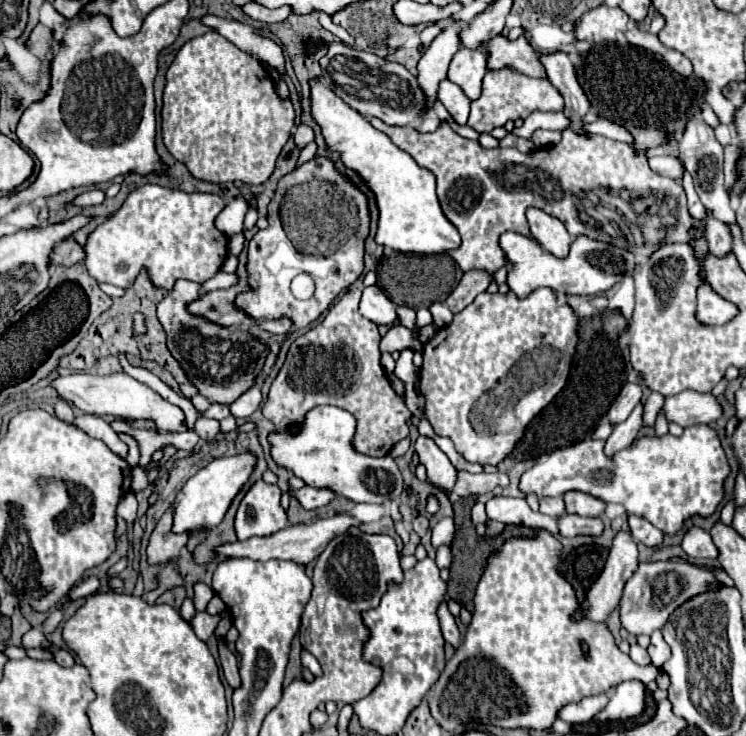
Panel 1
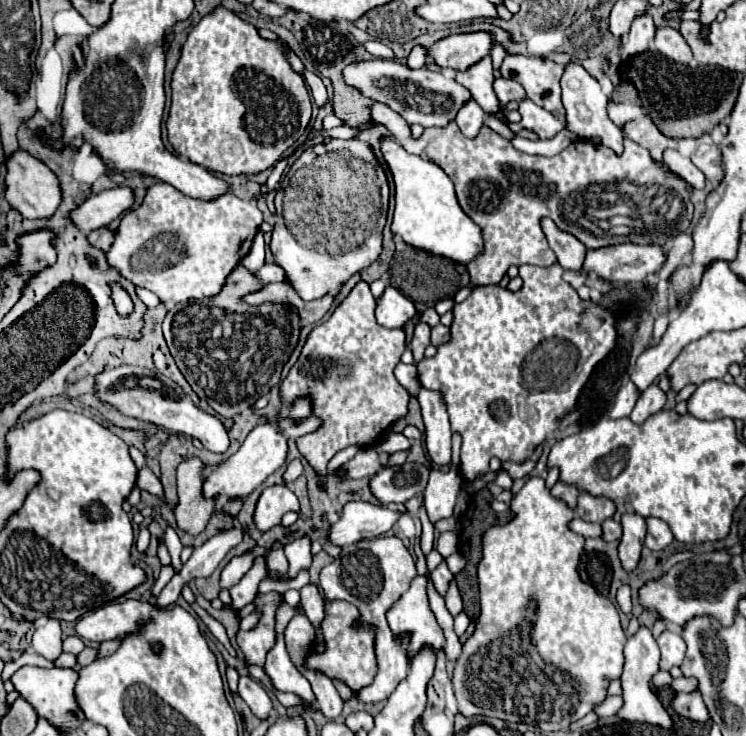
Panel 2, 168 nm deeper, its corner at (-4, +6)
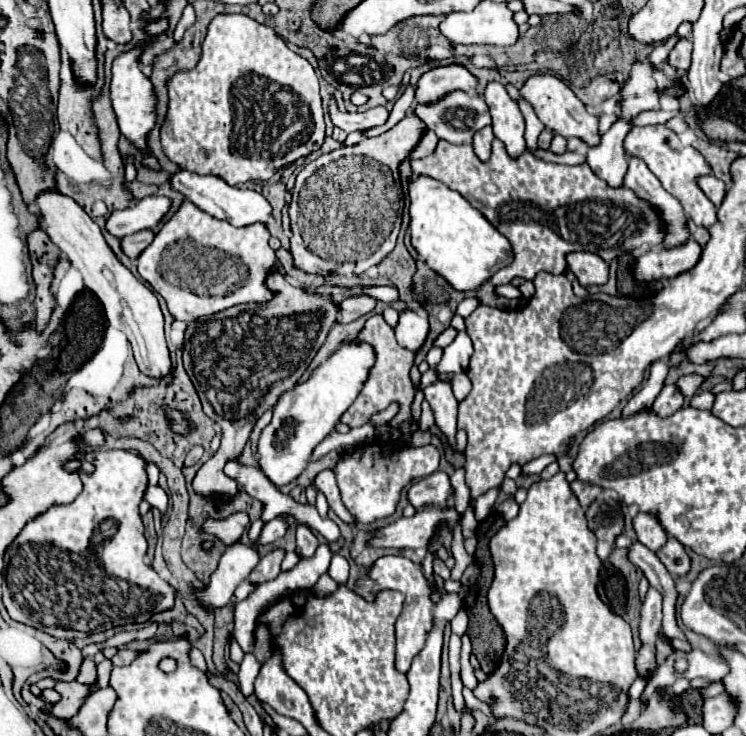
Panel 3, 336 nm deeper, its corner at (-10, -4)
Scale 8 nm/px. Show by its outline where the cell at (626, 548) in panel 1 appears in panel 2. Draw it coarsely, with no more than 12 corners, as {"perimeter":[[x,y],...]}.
{"perimeter":[[637,514],[621,518],[619,560],[627,572],[639,564],[647,526]]}

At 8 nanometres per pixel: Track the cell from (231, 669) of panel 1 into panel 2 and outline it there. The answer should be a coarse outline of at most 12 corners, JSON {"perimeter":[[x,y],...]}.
{"perimeter":[[251,676],[239,678],[239,696],[257,718],[267,718],[271,700]]}

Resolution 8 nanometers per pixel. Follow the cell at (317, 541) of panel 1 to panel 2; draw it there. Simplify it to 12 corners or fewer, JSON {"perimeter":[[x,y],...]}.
{"perimeter":[[351,500],[327,540],[345,546],[387,532],[399,514]]}

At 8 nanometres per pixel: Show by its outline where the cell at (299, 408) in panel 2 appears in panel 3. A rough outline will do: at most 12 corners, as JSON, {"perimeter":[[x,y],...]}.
{"perimeter":[[345,340],[279,396],[259,438],[275,486],[305,470],[359,396],[371,344]]}

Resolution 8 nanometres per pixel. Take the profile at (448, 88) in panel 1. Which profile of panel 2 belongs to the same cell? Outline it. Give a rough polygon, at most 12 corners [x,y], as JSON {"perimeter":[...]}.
{"perimeter":[[469,98],[457,112],[459,130],[473,138],[485,112]]}

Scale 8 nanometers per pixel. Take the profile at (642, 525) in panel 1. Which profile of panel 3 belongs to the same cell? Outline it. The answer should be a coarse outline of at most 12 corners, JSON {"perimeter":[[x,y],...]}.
{"perimeter":[[669,536],[657,552],[673,578],[691,570],[689,554]]}

